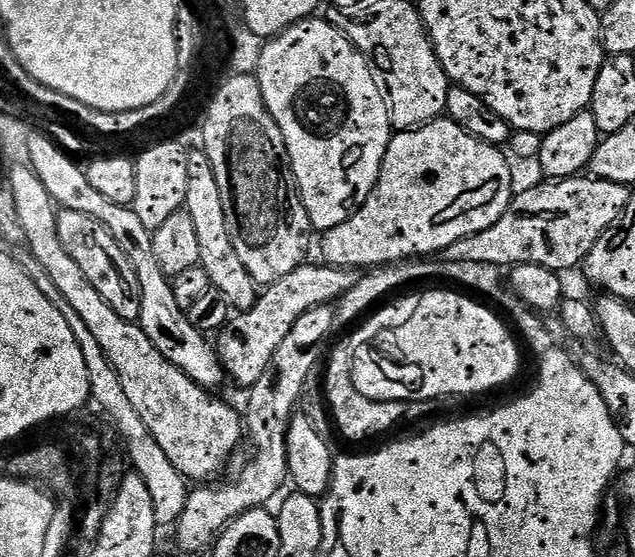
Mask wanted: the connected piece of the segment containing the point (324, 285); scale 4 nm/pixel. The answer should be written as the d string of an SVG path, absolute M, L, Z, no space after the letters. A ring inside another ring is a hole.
M306 261L287 277L268 284L258 294L257 303L250 311L234 314L227 326L216 336L215 350L226 376L229 375L242 389L254 387L270 374L279 345L287 341L287 333L295 329L295 321L312 307L332 304L353 289L362 272L348 267L330 267L324 262Z

